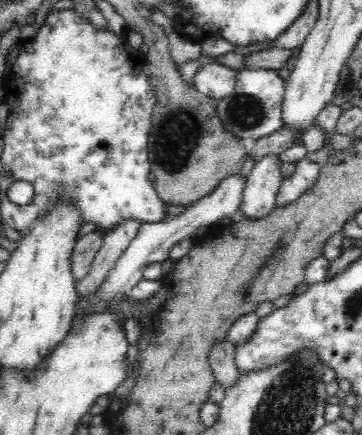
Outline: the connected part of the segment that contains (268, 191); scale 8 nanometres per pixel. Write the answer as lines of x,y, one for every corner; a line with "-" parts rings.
279,153
265,155
255,162
251,174
246,178
239,204
244,220
263,218
276,207
276,196
284,180
281,165

